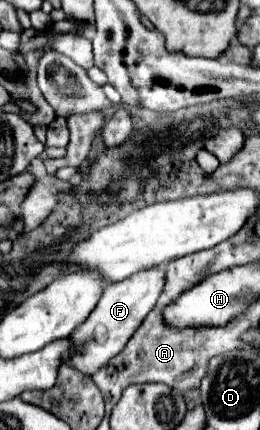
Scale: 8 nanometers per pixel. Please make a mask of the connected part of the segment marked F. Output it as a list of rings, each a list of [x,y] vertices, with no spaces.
[[[152,267],[152,269],[146,269],[146,271],[134,273],[132,277],[124,279],[124,281],[116,281],[116,283],[106,285],[96,309],[70,335],[72,343],[76,341],[76,345],[80,343],[84,347],[82,353],[72,357],[74,367],[78,371],[82,371],[84,375],[94,375],[116,353],[120,353],[122,347],[126,345],[126,341],[132,337],[132,333],[144,321],[144,317],[154,309],[162,289],[164,289],[164,267]]]

